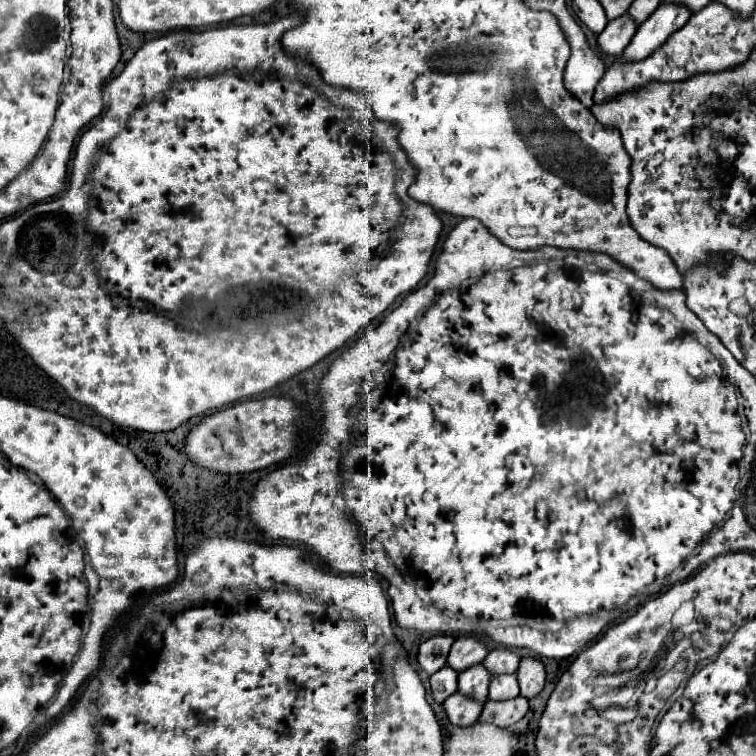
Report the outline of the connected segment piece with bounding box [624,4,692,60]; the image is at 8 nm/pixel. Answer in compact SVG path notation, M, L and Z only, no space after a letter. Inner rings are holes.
M660 4L656 12L640 24L636 36L624 50L624 58L642 60L652 54L658 46L666 42L672 32L680 30L688 22L690 14L692 12L688 8L682 8L680 4Z

